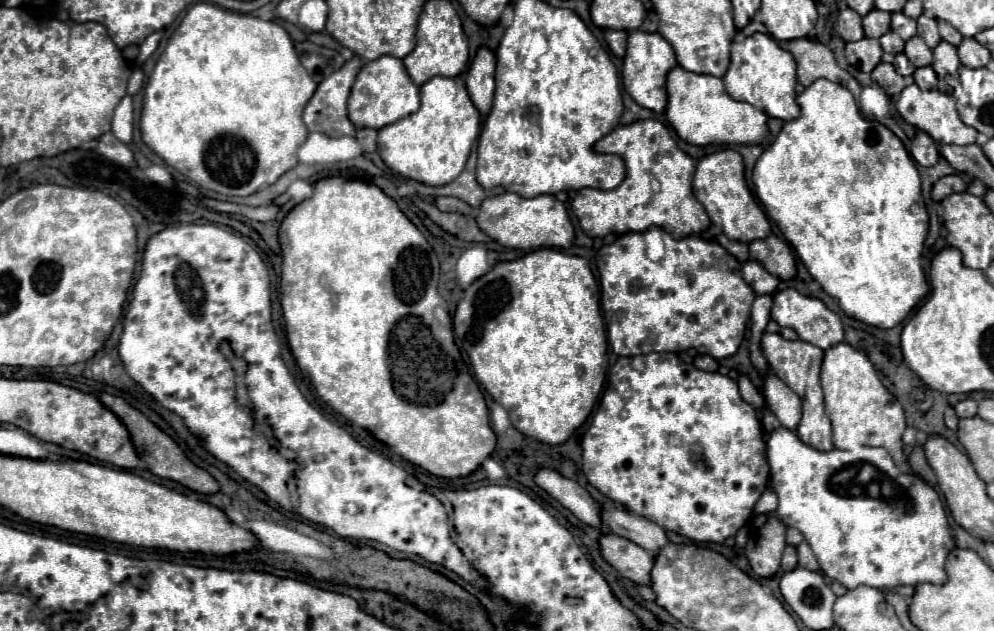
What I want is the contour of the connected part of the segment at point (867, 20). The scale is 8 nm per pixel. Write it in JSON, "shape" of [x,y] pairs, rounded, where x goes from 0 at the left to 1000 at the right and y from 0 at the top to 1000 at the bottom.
{"shape":[[[878,14],[876,21],[872,21],[868,27],[868,49],[870,49],[872,59],[884,62],[888,52],[892,52],[896,46],[894,36],[896,36],[896,24],[894,21],[888,21],[884,14]]]}

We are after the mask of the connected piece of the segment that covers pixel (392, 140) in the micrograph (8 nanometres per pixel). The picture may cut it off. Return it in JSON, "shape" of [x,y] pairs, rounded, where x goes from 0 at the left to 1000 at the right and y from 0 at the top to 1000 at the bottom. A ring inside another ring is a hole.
{"shape":[[[467,119],[436,122],[424,138],[424,170],[420,179],[381,204],[379,242],[399,277],[428,293],[450,293],[466,271],[482,208],[484,179],[472,157]]]}

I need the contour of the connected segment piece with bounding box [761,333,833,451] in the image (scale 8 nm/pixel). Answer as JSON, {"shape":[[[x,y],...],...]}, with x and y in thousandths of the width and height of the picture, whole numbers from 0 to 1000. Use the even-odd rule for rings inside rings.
{"shape":[[[768,528],[766,537],[766,556],[768,566],[772,569],[776,588],[794,613],[798,616],[806,635],[808,635],[808,661],[802,677],[802,693],[816,705],[818,712],[824,715],[836,715],[838,712],[838,696],[836,696],[836,670],[830,661],[828,651],[828,620],[824,610],[824,585],[826,585],[826,569],[828,569],[828,553],[812,544],[812,540],[792,540],[782,528]]]}

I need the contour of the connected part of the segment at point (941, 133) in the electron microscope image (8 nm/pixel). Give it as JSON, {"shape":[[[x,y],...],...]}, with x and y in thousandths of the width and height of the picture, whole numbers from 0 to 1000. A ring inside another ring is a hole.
{"shape":[[[921,132],[910,138],[908,147],[904,151],[902,157],[902,176],[906,179],[906,185],[921,198],[923,204],[935,211],[941,223],[945,227],[959,227],[959,230],[975,230],[975,227],[981,227],[981,217],[983,217],[983,208],[975,198],[971,198],[965,182],[963,182],[963,173],[961,173],[961,157],[957,151],[951,151],[947,147],[945,141],[937,141],[937,144],[927,144]]]}

